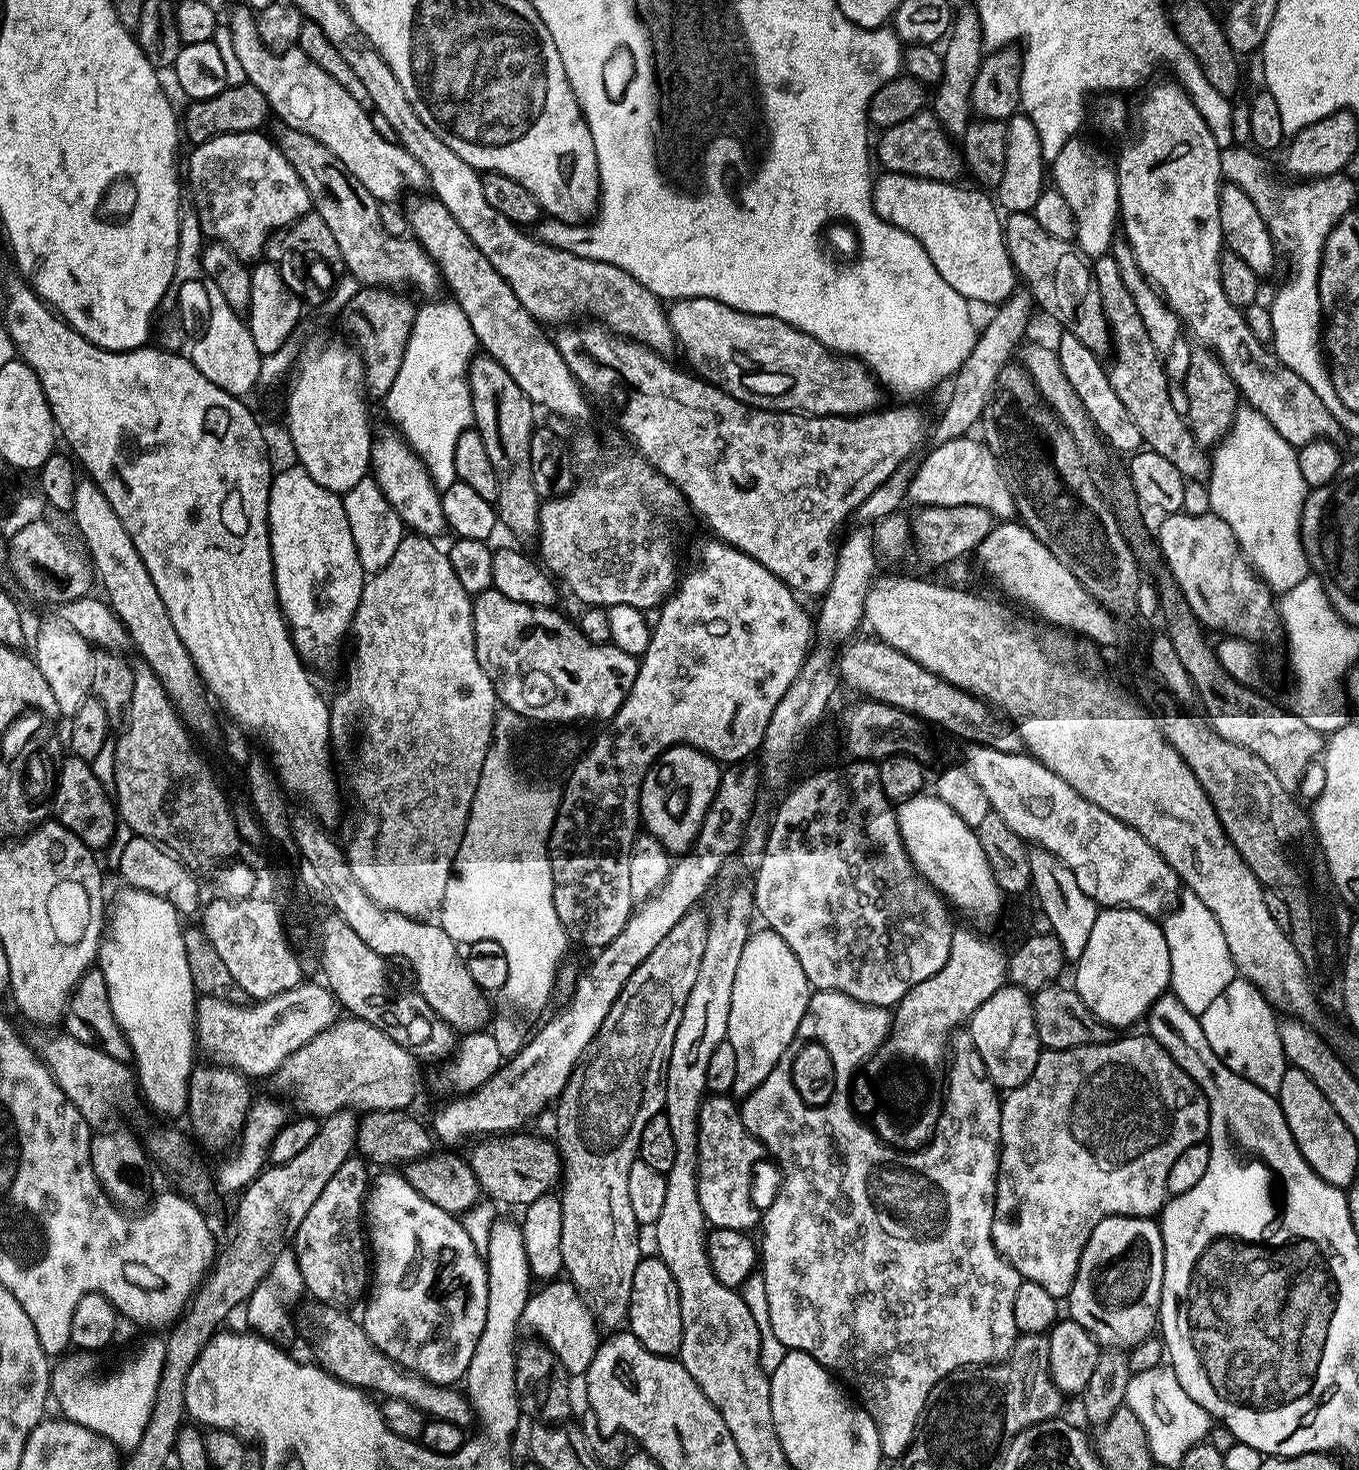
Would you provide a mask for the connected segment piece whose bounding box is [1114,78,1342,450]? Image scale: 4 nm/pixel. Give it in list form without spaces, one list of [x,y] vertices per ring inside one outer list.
[[[1167,78],[1161,84],[1147,85],[1148,93],[1144,96],[1144,101],[1140,104],[1140,137],[1133,144],[1128,144],[1124,148],[1124,153],[1120,156],[1120,161],[1115,161],[1115,172],[1117,176],[1117,190],[1119,203],[1119,223],[1124,224],[1123,239],[1132,247],[1132,253],[1136,259],[1136,267],[1142,270],[1142,274],[1152,283],[1153,288],[1163,296],[1164,301],[1171,308],[1172,313],[1176,315],[1185,329],[1188,328],[1194,335],[1200,339],[1199,343],[1203,347],[1213,351],[1219,356],[1222,366],[1226,370],[1229,378],[1236,383],[1237,393],[1242,397],[1243,403],[1247,407],[1258,410],[1258,414],[1262,414],[1262,418],[1266,418],[1266,422],[1270,422],[1270,426],[1274,426],[1274,430],[1278,430],[1278,434],[1282,434],[1282,438],[1286,438],[1286,442],[1290,442],[1295,449],[1299,449],[1306,442],[1314,442],[1318,438],[1327,438],[1333,442],[1339,441],[1342,436],[1340,424],[1335,420],[1334,415],[1330,414],[1326,405],[1318,398],[1314,391],[1310,388],[1309,383],[1304,382],[1302,378],[1294,372],[1287,369],[1286,366],[1279,361],[1273,352],[1273,349],[1261,342],[1258,338],[1254,338],[1254,334],[1250,331],[1250,326],[1246,326],[1244,314],[1241,309],[1236,308],[1230,302],[1230,298],[1226,298],[1226,294],[1222,291],[1222,278],[1220,277],[1220,257],[1222,249],[1225,247],[1224,235],[1222,234],[1222,226],[1218,218],[1218,198],[1222,187],[1222,177],[1220,172],[1220,147],[1218,142],[1214,142],[1214,134],[1210,134],[1210,126],[1206,126],[1206,118],[1202,118],[1202,114],[1194,106],[1194,102],[1186,94],[1186,90],[1175,79]]]

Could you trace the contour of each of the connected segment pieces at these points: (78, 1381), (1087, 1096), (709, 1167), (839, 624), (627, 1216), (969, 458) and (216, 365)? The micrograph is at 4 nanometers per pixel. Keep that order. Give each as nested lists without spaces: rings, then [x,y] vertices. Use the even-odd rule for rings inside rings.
[[[148,1340],[136,1352],[129,1364],[121,1366],[117,1372],[99,1380],[92,1376],[93,1357],[88,1354],[68,1354],[55,1361],[50,1372],[50,1392],[54,1404],[61,1408],[63,1419],[86,1426],[92,1432],[105,1436],[120,1450],[131,1450],[138,1446],[146,1422],[158,1394],[158,1382],[162,1378],[162,1366],[166,1358],[164,1340]]]
[[[1124,1034],[1119,1038],[1107,1040],[1104,1044],[1083,1044],[1077,1048],[1067,1048],[1066,1050],[1044,1050],[1041,1051],[1038,1058],[1038,1066],[1034,1066],[1034,1074],[1030,1074],[1030,1078],[1026,1078],[1026,1082],[1022,1086],[1011,1089],[1003,1097],[1000,1106],[1000,1169],[996,1175],[996,1209],[994,1210],[994,1222],[992,1223],[992,1241],[996,1249],[1000,1251],[1000,1256],[1006,1258],[1006,1262],[1010,1262],[1010,1266],[1014,1266],[1014,1270],[1018,1270],[1021,1281],[1029,1280],[1030,1282],[1038,1282],[1038,1286],[1042,1286],[1042,1290],[1046,1290],[1046,1294],[1057,1298],[1067,1298],[1070,1290],[1074,1286],[1074,1278],[1078,1270],[1078,1262],[1082,1256],[1082,1250],[1086,1246],[1086,1242],[1090,1238],[1090,1234],[1094,1230],[1094,1226],[1098,1226],[1098,1222],[1102,1222],[1102,1218],[1107,1216],[1146,1216],[1155,1217],[1157,1213],[1163,1209],[1166,1201],[1169,1199],[1170,1193],[1166,1186],[1166,1178],[1170,1174],[1170,1166],[1174,1166],[1178,1154],[1182,1154],[1182,1150],[1186,1150],[1190,1146],[1201,1143],[1208,1135],[1208,1099],[1202,1094],[1202,1090],[1192,1081],[1190,1074],[1186,1074],[1186,1070],[1182,1070],[1182,1066],[1178,1066],[1178,1062],[1174,1062],[1174,1058],[1170,1058],[1170,1054],[1166,1054],[1166,1050],[1147,1034],[1141,1036],[1128,1036],[1132,1034]]]
[[[712,1094],[700,1105],[698,1118],[698,1202],[702,1202],[704,1219],[713,1229],[725,1228],[747,1233],[759,1225],[762,1212],[752,1201],[752,1171],[762,1156],[762,1145],[746,1130],[737,1101],[728,1094]]]
[[[866,526],[860,527],[864,528],[854,529],[843,544],[841,541],[837,549],[834,579],[821,597],[822,604],[818,614],[816,613],[817,633],[832,640],[840,640],[839,642],[851,639],[860,624],[863,625],[865,594],[873,583],[876,560],[878,561],[873,531]]]
[[[695,908],[683,916],[682,921],[678,922],[674,929],[670,930],[662,942],[654,948],[653,953],[638,966],[629,981],[623,986],[621,994],[618,994],[618,1002],[610,1006],[610,1014],[606,1014],[606,1022],[602,1022],[602,1030],[594,1038],[594,1042],[584,1053],[584,1059],[577,1064],[572,1071],[572,1077],[567,1088],[560,1096],[556,1108],[556,1136],[554,1143],[562,1159],[562,1180],[568,1189],[560,1196],[562,1206],[562,1262],[567,1279],[572,1281],[577,1292],[583,1294],[590,1301],[590,1307],[598,1321],[601,1329],[616,1330],[627,1321],[628,1318],[628,1299],[630,1290],[634,1286],[634,1270],[640,1265],[642,1253],[640,1253],[640,1232],[641,1225],[637,1224],[634,1218],[634,1210],[630,1207],[629,1179],[630,1166],[638,1158],[640,1150],[640,1139],[642,1130],[646,1130],[646,1122],[650,1118],[661,1115],[664,1111],[664,1083],[666,1082],[666,1070],[670,1062],[670,1050],[674,1046],[674,1036],[678,1034],[678,1022],[682,1022],[682,1010],[686,1010],[686,998],[690,996],[691,987],[694,986],[695,979],[698,978],[699,963],[702,960],[703,951],[706,950],[706,939],[709,938],[709,917],[704,916],[701,909]]]
[[[974,436],[954,439],[934,446],[926,458],[915,467],[908,484],[909,501],[919,507],[934,506],[980,506],[990,510],[998,520],[1015,517],[1016,503],[1006,486],[1005,479],[997,470],[997,460],[990,453],[983,439]]]
[[[205,279],[204,296],[208,299],[208,325],[204,333],[195,337],[190,348],[190,358],[214,386],[222,386],[234,397],[247,397],[247,392],[252,387],[257,387],[259,378],[259,366],[261,360],[260,351],[254,346],[254,338],[250,334],[247,323],[242,319],[241,313],[230,310],[226,303],[226,297],[220,293],[214,282]]]

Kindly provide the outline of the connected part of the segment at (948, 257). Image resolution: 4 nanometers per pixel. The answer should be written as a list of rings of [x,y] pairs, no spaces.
[[[884,172],[873,181],[872,205],[883,221],[890,222],[916,241],[930,258],[933,271],[939,274],[940,280],[946,282],[956,295],[968,302],[974,300],[996,306],[1009,298],[1018,284],[1015,268],[1005,250],[1002,216],[997,203],[987,191],[960,186],[949,181],[922,179],[901,172]]]

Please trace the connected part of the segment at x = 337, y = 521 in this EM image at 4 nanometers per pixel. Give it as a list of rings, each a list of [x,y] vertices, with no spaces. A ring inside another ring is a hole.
[[[293,466],[293,468],[288,468],[285,472],[275,473],[274,479],[271,481],[269,490],[268,490],[268,546],[272,553],[272,567],[274,569],[274,575],[276,578],[276,594],[277,597],[282,601],[282,611],[284,613],[284,619],[286,621],[287,627],[290,629],[290,635],[292,637],[292,647],[295,648],[297,654],[300,655],[301,661],[309,662],[308,660],[317,660],[318,663],[324,664],[328,660],[328,656],[332,656],[336,652],[336,647],[339,646],[340,643],[343,642],[344,636],[346,640],[346,633],[349,631],[352,619],[354,618],[354,614],[356,613],[356,607],[358,606],[358,602],[360,601],[360,595],[362,594],[362,590],[364,589],[364,581],[366,579],[366,573],[364,568],[360,565],[358,560],[358,550],[354,546],[354,534],[350,534],[350,522],[346,522],[346,510],[344,509],[344,501],[341,499],[339,495],[335,492],[331,492],[330,490],[326,490],[326,486],[318,486],[318,482],[314,482],[314,478],[310,478],[310,474],[306,474],[304,469],[299,466]]]

